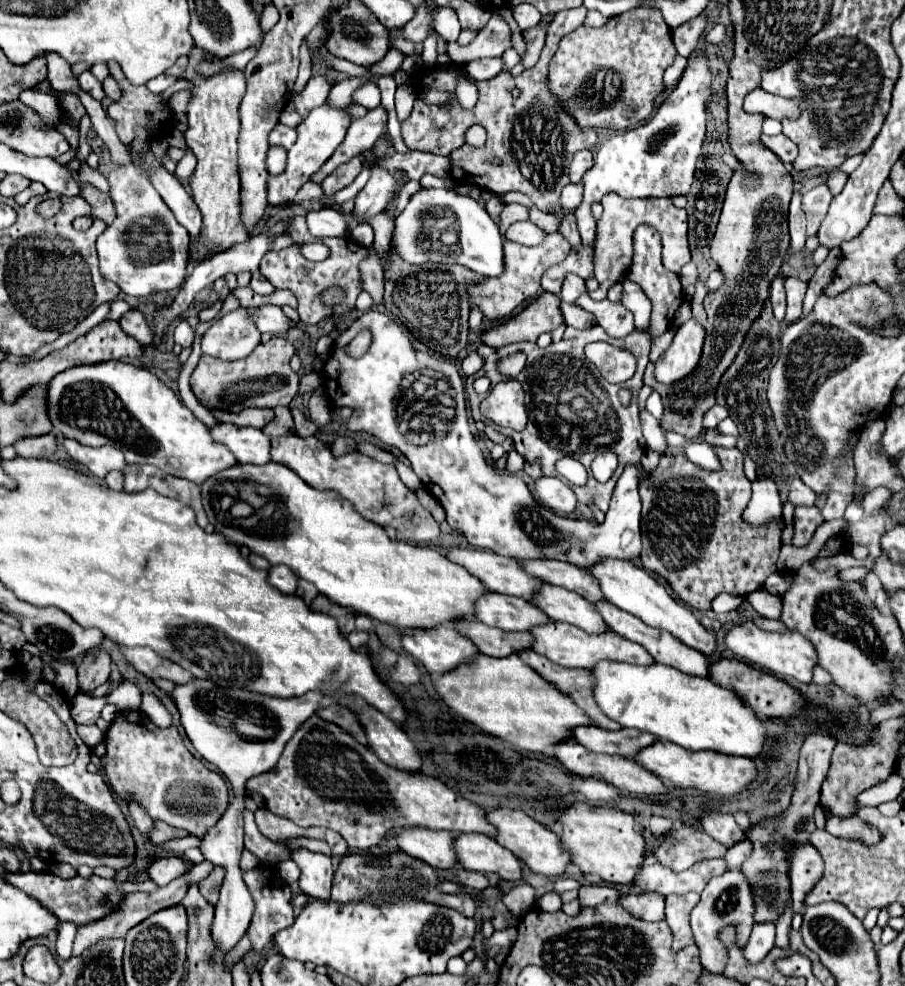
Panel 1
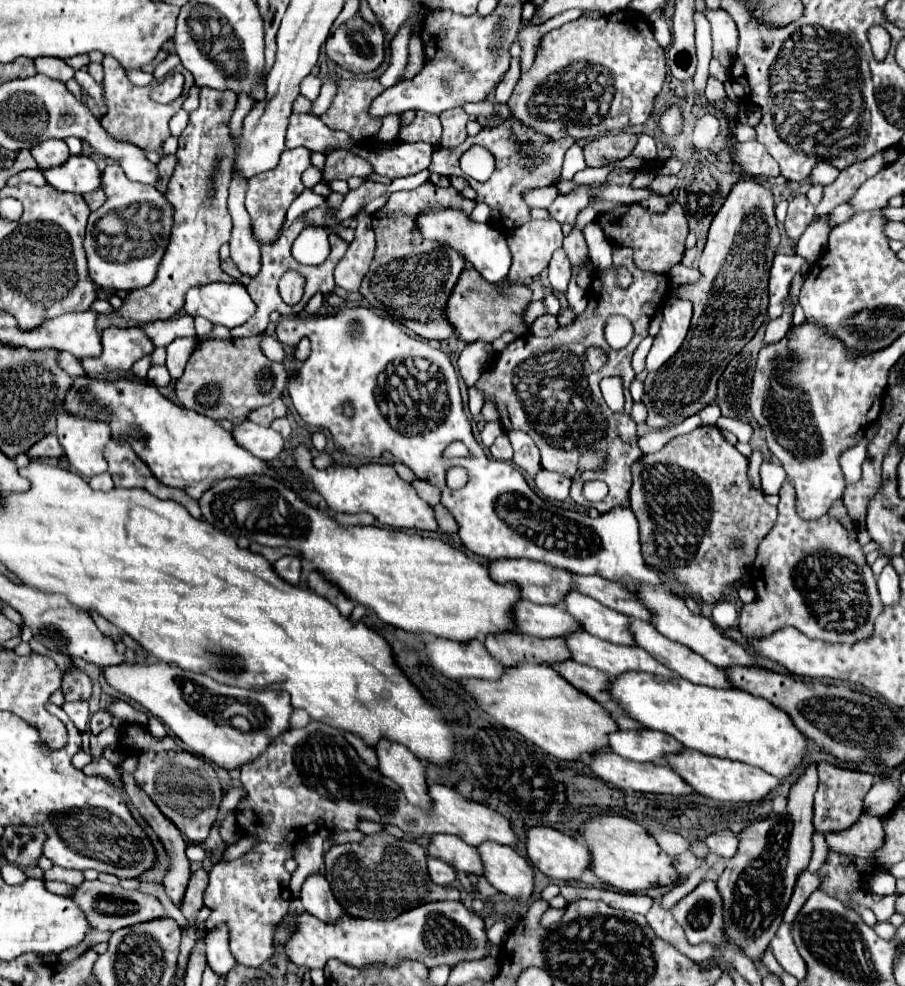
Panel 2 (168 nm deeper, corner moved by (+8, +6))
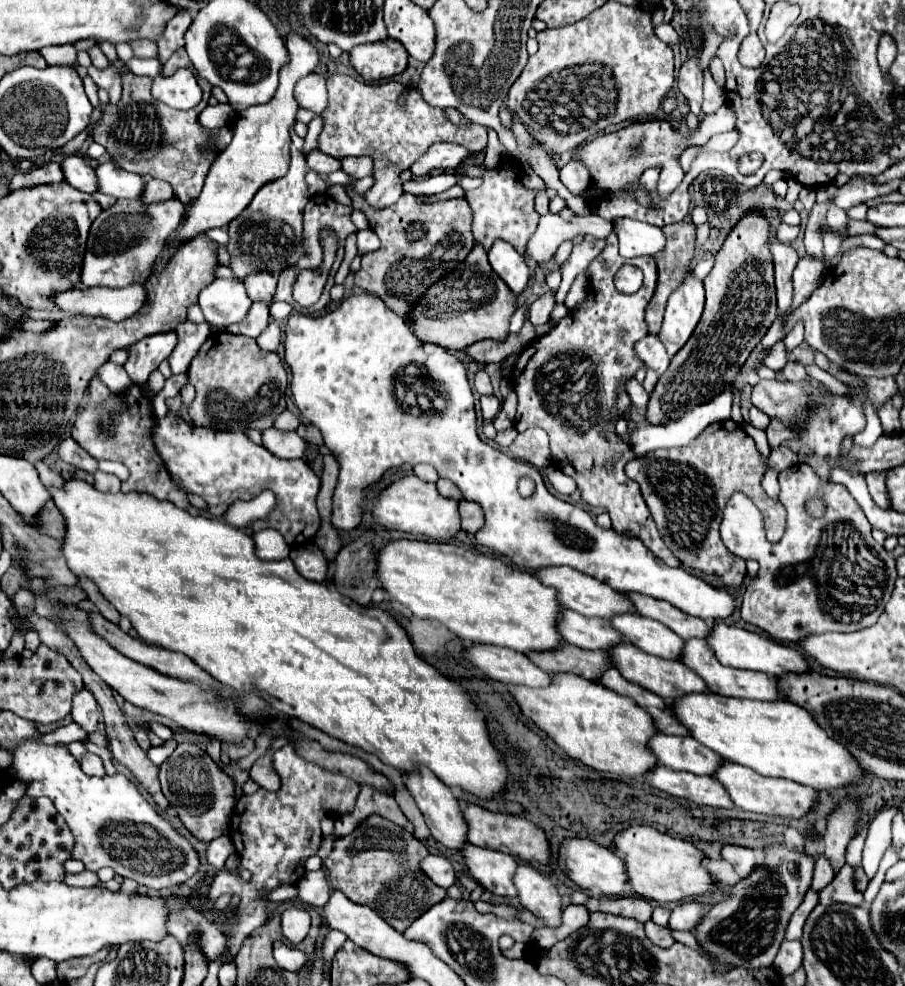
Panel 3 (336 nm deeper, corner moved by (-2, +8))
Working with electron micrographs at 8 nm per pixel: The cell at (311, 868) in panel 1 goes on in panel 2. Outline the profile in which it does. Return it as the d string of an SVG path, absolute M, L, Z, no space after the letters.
M315 873L305 881L301 889L301 903L307 913L325 923L337 923L341 917L347 915L333 897L331 887L321 873Z

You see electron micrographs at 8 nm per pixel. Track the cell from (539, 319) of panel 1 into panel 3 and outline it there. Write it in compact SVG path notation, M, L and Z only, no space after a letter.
M477 243L459 271L451 271L451 275L443 277L423 295L423 299L419 299L411 319L415 319L413 329L421 341L459 351L481 339L505 341L509 335L509 319L515 311L517 295L495 275L495 271L491 271L487 251Z

